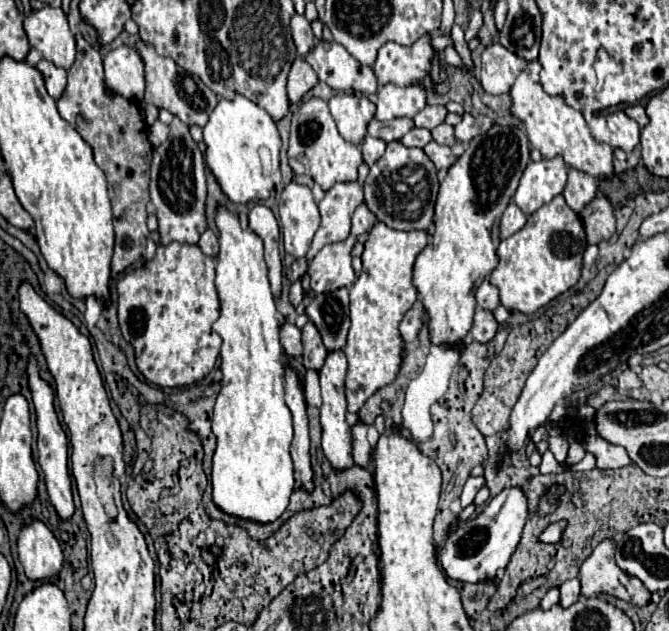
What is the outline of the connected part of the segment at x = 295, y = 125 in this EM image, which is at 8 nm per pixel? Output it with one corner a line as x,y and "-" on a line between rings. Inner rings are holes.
310,98
300,102
300,108
292,116
288,162
294,174
312,176
322,190
330,190
338,182
352,182
358,178
358,166
364,162
356,144
346,142
336,128
336,122
322,98

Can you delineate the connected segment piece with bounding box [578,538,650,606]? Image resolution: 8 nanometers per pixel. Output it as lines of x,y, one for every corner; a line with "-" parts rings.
612,538
602,540
582,562
578,576
582,582
582,596
610,594
626,602
634,600
636,606
646,606
650,602
650,592
638,578
618,568
614,562
614,548
616,542

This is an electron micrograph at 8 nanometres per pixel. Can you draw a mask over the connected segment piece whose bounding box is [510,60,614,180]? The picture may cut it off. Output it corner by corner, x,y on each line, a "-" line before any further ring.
534,60
524,68
524,72
516,78
510,94
512,94
512,114
516,114
524,124
530,138
532,148
538,148
544,158
562,156
570,168
576,168
584,174
596,178
612,178
614,176
614,150
608,144
600,144
592,138
590,128
582,116
582,112
570,108
562,96
548,96
538,80
540,62

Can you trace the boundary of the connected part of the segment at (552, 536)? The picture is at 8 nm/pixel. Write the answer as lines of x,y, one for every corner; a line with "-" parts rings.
562,520
562,522
556,522
556,524
550,524
550,526
542,532
540,540
542,540
542,542
548,542
548,544
556,544
556,542
560,542
564,528
566,528
566,522
564,522
564,520

